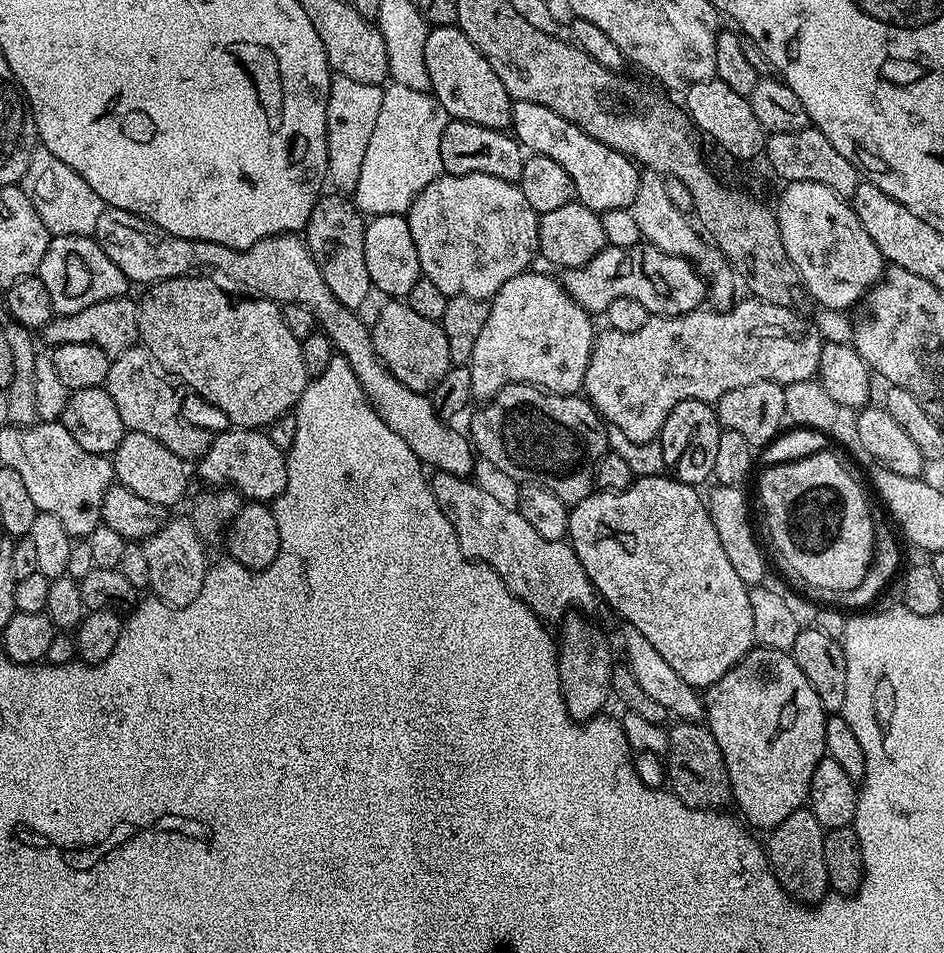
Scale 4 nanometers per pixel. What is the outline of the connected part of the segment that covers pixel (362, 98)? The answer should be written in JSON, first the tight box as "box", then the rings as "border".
{"box":[326,75,385,194],"border":[[[333,75],[330,98],[326,106],[326,130],[328,131],[328,178],[327,183],[333,184],[335,191],[340,194],[352,194],[358,186],[359,171],[362,169],[363,158],[369,145],[374,124],[378,119],[385,89],[379,84],[363,84],[354,82],[354,78]]]}

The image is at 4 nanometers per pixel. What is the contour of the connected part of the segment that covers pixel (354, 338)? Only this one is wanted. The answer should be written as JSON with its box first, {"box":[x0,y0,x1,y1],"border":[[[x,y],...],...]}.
{"box":[94,207,474,478],"border":[[[105,207],[104,212],[98,214],[94,239],[102,250],[106,250],[106,258],[110,258],[110,262],[114,262],[133,285],[151,286],[170,278],[213,272],[217,281],[229,280],[249,297],[274,300],[281,305],[300,304],[312,309],[317,325],[332,341],[333,349],[350,362],[354,378],[358,378],[382,422],[386,422],[386,426],[390,426],[390,430],[394,430],[394,434],[414,450],[421,465],[465,478],[473,475],[474,449],[469,437],[463,431],[455,432],[451,423],[441,420],[425,393],[402,386],[402,382],[388,372],[388,367],[376,357],[369,325],[363,324],[353,309],[342,306],[342,302],[330,294],[330,286],[326,286],[318,262],[314,262],[307,244],[299,235],[267,236],[249,248],[231,248],[218,242],[178,238],[126,210]]]}

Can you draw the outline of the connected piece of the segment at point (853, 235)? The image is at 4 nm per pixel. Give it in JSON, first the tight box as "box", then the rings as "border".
{"box":[774,182,886,310],"border":[[[818,182],[785,183],[783,187],[780,201],[774,204],[778,230],[782,234],[782,246],[786,246],[786,254],[790,254],[790,262],[794,262],[809,297],[817,300],[820,308],[848,310],[851,304],[859,300],[861,303],[884,275],[886,261],[878,246],[874,246],[870,234],[862,230],[862,222],[858,222],[858,214],[854,214],[851,203],[834,194],[830,186]]]}

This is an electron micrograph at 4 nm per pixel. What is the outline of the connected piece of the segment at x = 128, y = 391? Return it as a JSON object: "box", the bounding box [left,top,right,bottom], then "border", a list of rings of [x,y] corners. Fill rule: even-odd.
{"box":[106,342,213,461],"border":[[[137,342],[130,350],[111,357],[106,387],[110,398],[114,398],[114,406],[118,406],[118,414],[122,417],[127,431],[150,434],[150,438],[158,438],[158,442],[162,442],[162,446],[166,446],[166,450],[170,450],[170,454],[174,454],[179,460],[199,461],[206,454],[213,433],[207,432],[200,424],[191,424],[180,417],[176,392],[168,385],[167,379],[169,377],[162,374],[148,349]]]}

